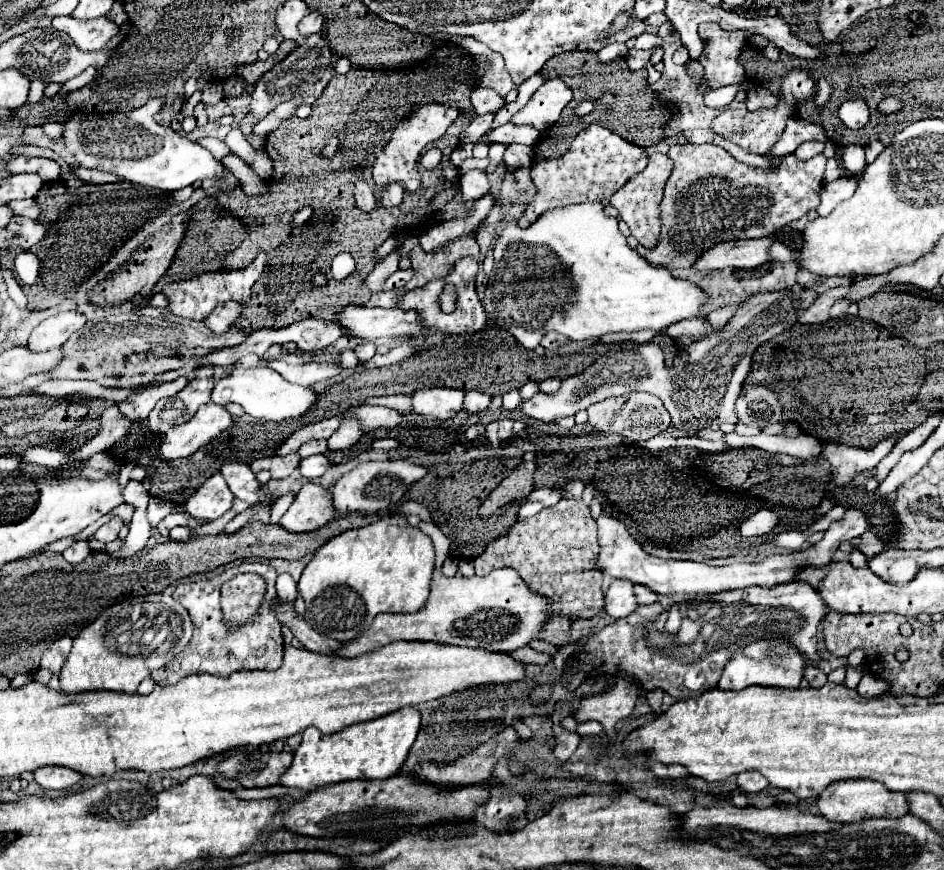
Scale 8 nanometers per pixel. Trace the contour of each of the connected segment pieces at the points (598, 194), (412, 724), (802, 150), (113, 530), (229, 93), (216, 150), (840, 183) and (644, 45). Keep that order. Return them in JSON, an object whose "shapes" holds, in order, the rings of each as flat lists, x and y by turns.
{"shapes":[[[588,125,574,139,560,159,540,161,530,169,536,185,536,197,518,219,520,227,530,227,546,209,566,207,586,201,602,201,620,189,632,175,642,172,648,163,644,147,628,143,602,125]],[[402,707,380,719,350,725,338,733,324,735,316,727,304,731,304,739,294,753,290,769,282,775,280,785,314,791,318,787,350,781,350,779,388,779,406,761,408,749,416,739,420,727,420,713,416,707]],[[812,141,812,143,802,143,798,149,796,149,796,157,798,159,802,159,802,161,806,161,806,159,812,159,814,155,818,155,818,153,822,153,822,149,824,149,824,143,818,143,818,141]],[[110,517,110,521,108,523,104,523,94,535,90,535,90,537,94,537,94,539,98,539,98,541,104,541,104,543,108,543,108,541,114,541,116,537,118,537,118,533,120,533,120,529,122,529,122,519,120,517]],[[230,77,230,81,222,81,222,87,224,87,224,93,226,93,226,99,236,99,244,93,240,81,234,79,234,77]],[[204,137,204,139,198,139,196,143,200,143,204,149,208,149,212,155,216,155,218,159,222,159,226,153,228,153,228,147,224,141,220,139,214,139,214,137]],[[850,175,850,177,840,177,832,183,824,183,822,191,820,191,820,205,818,205,818,215,820,217,826,217,830,215,836,205,844,199,850,199,854,195,858,187,858,177,856,175]],[[644,32,642,35,638,36,635,41,635,49,652,49,656,46,662,46,664,40,658,34,652,34]]]}

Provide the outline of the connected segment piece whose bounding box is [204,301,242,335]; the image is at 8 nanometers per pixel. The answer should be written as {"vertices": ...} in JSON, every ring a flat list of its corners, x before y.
{"vertices":[[230,301,230,303,226,303,226,305,216,307,216,309,204,319,204,323,206,323,206,327,210,327,214,333,220,335,220,333,228,331,228,329,234,325,234,321,240,319,240,313,242,313,242,305]]}

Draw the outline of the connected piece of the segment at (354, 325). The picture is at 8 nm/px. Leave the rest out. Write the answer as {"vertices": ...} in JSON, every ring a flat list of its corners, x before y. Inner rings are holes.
{"vertices":[[348,305,340,315,338,323,348,329,350,335,376,339,376,337,398,337,398,335,420,335,430,329,422,329,418,313,404,309,368,309]]}

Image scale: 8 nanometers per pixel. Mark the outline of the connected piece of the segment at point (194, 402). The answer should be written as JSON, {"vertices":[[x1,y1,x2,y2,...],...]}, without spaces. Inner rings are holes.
{"vertices":[[200,377,200,379,192,379,176,395,160,399,148,417,150,431,152,433,166,433,170,427,190,421,202,405,210,403,212,387,214,387,212,379]]}

